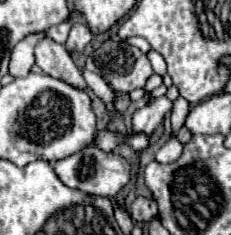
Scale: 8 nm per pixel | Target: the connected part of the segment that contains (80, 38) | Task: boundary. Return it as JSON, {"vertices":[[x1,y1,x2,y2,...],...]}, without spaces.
{"vertices":[[76,23,70,31,70,37,66,41,66,49,70,53,76,53,76,51,84,51,84,47,90,43,92,39,92,33,90,29,84,25,84,23]]}

